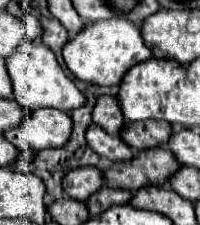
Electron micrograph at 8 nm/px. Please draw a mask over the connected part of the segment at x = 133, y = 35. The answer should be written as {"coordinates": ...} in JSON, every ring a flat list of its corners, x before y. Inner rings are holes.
{"coordinates":[[111,19,89,23,63,45,63,61,69,71,77,79,93,85,119,85,125,71,147,59,151,59,151,51,145,47,139,29,131,25,131,21]]}

